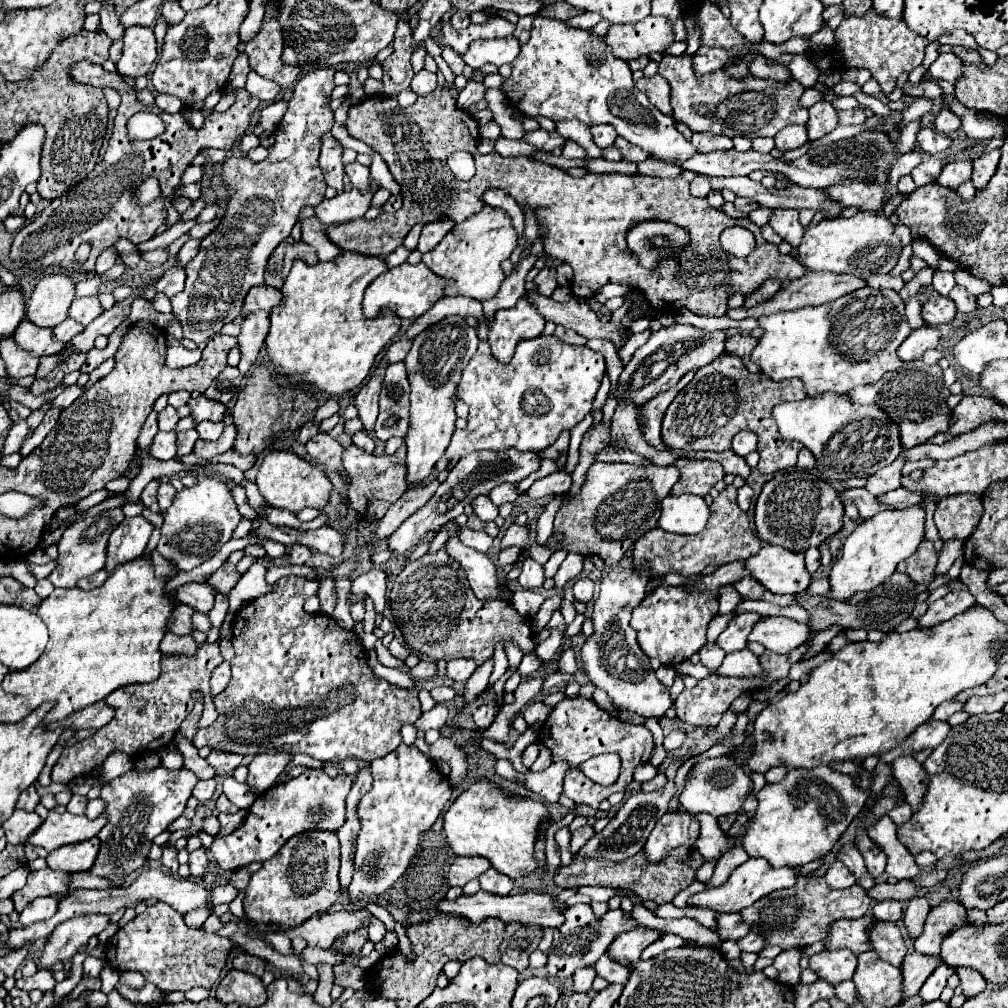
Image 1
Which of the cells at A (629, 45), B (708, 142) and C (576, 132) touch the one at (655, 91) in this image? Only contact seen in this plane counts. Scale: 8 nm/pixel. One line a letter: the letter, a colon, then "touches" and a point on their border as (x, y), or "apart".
A: apart
B: apart
C: apart

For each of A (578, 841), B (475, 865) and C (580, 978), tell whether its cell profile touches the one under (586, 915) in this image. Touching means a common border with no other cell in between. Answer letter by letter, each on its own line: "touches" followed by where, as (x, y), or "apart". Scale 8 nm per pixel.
A: apart
B: apart
C: touches (580, 967)

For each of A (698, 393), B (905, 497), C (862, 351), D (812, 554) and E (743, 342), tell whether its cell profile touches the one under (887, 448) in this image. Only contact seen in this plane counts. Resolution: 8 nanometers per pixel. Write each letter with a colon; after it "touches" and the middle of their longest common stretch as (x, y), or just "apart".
A: touches (776, 422)
B: apart
C: touches (827, 391)
D: apart
E: apart

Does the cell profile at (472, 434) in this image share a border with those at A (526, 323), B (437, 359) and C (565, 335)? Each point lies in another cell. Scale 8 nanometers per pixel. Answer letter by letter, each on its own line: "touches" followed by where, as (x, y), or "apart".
A: touches (514, 352)
B: touches (464, 369)
C: touches (567, 343)

